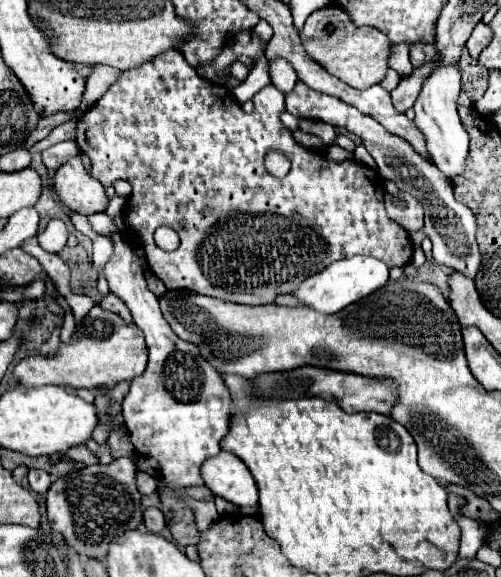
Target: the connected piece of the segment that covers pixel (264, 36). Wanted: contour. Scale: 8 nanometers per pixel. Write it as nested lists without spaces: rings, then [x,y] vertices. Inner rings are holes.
[[[261,20],[261,22],[255,26],[255,34],[261,38],[261,44],[267,46],[269,40],[271,40],[271,36],[273,36],[273,30],[271,30],[271,26],[269,26],[265,20]]]

